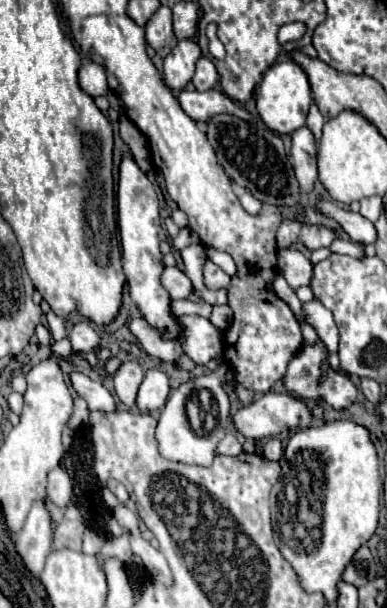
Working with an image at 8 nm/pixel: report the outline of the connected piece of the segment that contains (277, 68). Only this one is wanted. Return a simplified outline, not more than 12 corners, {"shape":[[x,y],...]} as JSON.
{"shape":[[273,64],[259,84],[257,112],[277,134],[305,126],[307,74]]}

